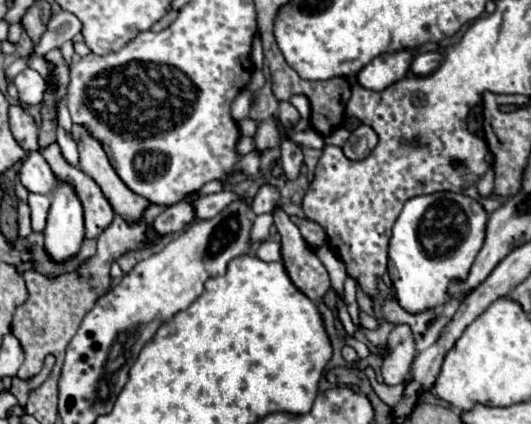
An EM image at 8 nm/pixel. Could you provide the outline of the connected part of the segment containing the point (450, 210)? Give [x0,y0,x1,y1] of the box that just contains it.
[388,191,488,313]

